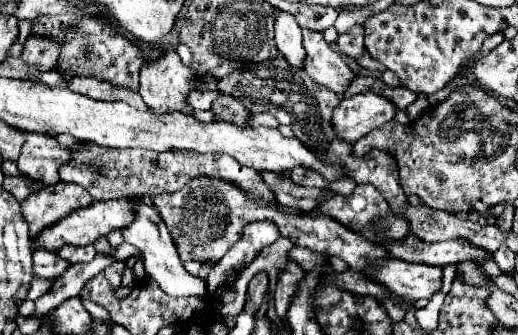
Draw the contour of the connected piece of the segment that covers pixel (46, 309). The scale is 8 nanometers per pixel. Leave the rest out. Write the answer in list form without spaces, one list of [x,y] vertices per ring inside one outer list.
[[[96,254],[93,262],[71,264],[61,276],[57,276],[53,280],[51,290],[35,300],[35,318],[49,314],[51,310],[55,310],[67,298],[79,296],[85,282],[91,280],[93,276],[97,276],[99,272],[103,272],[112,262],[111,258]]]

